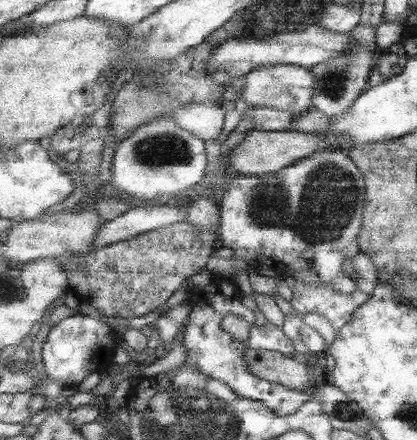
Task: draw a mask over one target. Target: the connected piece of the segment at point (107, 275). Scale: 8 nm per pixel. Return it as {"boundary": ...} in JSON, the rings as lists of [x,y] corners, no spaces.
{"boundary":[[[189,218],[172,226],[161,228],[127,241],[108,245],[98,252],[78,256],[74,260],[66,259],[71,278],[71,290],[81,302],[89,303],[103,314],[106,319],[142,318],[157,308],[166,305],[187,283],[188,278],[200,275],[208,266],[208,260],[217,251],[218,235],[215,229],[208,232],[192,224]]]}

